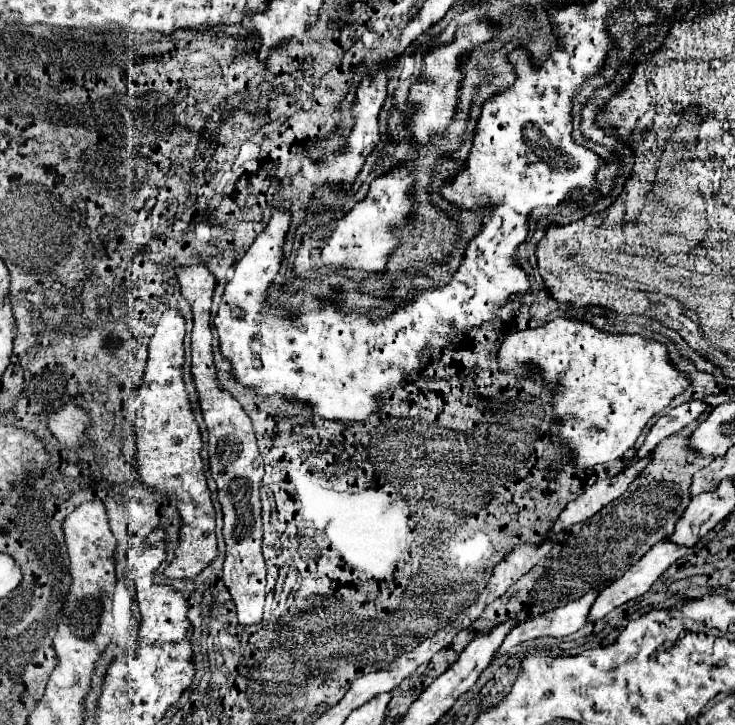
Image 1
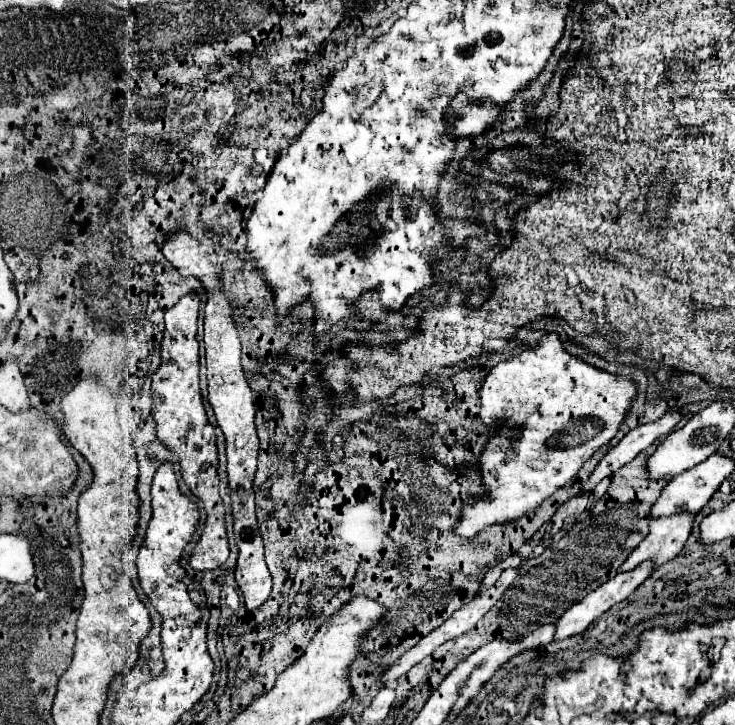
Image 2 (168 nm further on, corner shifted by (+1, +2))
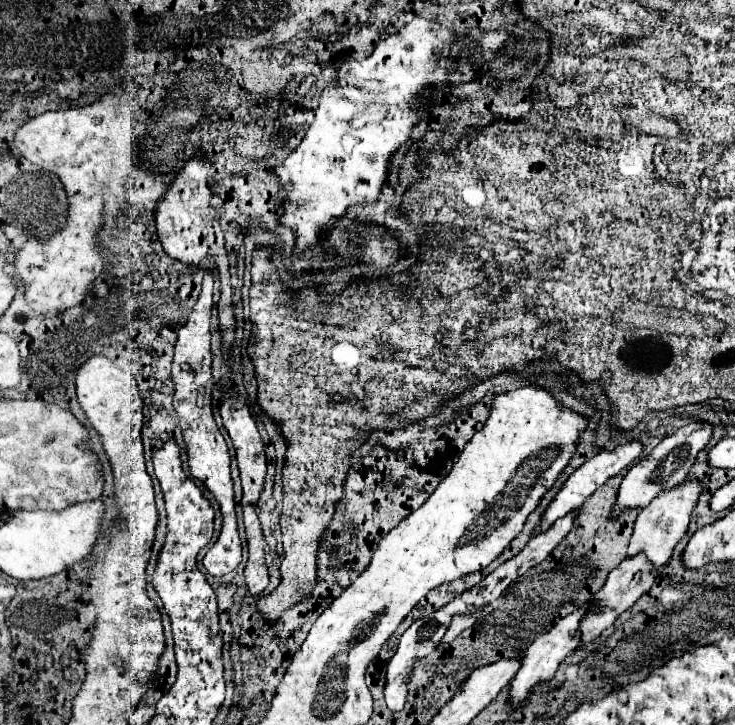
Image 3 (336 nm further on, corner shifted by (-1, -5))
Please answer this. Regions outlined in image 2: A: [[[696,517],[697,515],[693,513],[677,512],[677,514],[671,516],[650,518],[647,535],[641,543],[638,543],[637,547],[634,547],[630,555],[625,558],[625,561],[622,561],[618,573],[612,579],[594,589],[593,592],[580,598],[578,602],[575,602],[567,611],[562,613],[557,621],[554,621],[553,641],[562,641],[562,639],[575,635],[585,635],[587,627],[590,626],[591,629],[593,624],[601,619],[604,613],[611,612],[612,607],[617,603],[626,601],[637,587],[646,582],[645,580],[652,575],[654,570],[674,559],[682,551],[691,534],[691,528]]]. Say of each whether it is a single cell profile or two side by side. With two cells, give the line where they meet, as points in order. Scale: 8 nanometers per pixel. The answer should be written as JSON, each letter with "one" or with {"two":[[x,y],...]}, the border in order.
{"A":{"two":[[654,569],[651,562],[645,559],[632,569],[618,572]]}}

